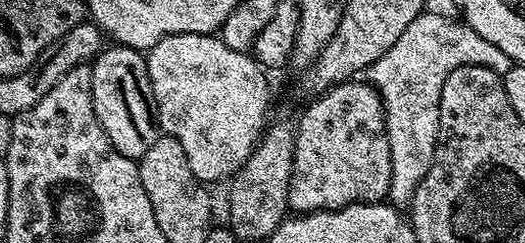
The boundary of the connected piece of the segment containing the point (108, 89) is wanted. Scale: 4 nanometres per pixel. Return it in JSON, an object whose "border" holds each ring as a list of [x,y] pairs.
{"border":[[[115,44],[103,48],[94,58],[90,70],[92,107],[100,127],[104,127],[104,135],[108,135],[112,147],[116,147],[120,155],[141,159],[144,151],[148,151],[148,147],[152,147],[160,135],[145,56],[137,49],[129,49],[127,45]]]}

